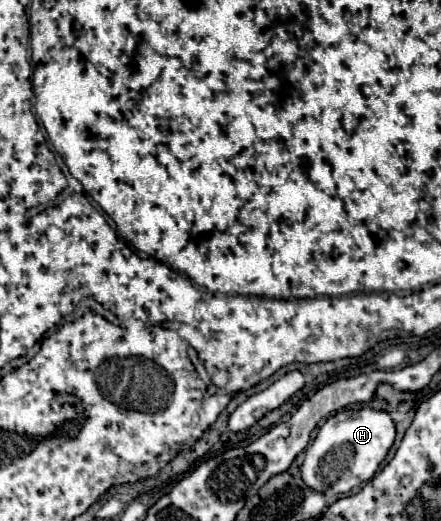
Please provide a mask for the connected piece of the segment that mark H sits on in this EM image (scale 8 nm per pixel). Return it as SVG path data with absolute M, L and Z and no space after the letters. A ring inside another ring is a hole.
M361 408L357 412L345 410L341 416L335 414L325 420L325 424L319 428L315 440L307 448L305 462L301 466L301 476L305 484L317 492L325 492L331 484L331 488L339 494L349 492L359 482L367 482L375 476L379 464L387 456L389 448L395 440L395 422L385 410L373 410L373 408ZM343 452L349 452L349 458L343 456ZM335 462L335 474L331 474L331 466Z

